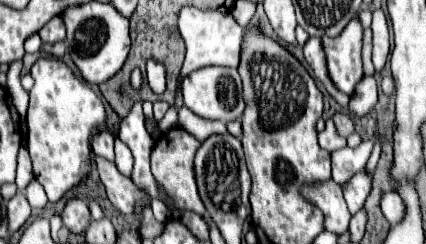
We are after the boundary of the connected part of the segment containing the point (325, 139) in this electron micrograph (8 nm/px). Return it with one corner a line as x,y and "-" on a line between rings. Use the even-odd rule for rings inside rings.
330,118
326,120
326,128
318,134
318,138
320,138
320,146
328,152
334,152
336,148
344,148
344,144
346,144
346,138
338,134
338,130
336,130
334,122
330,122

